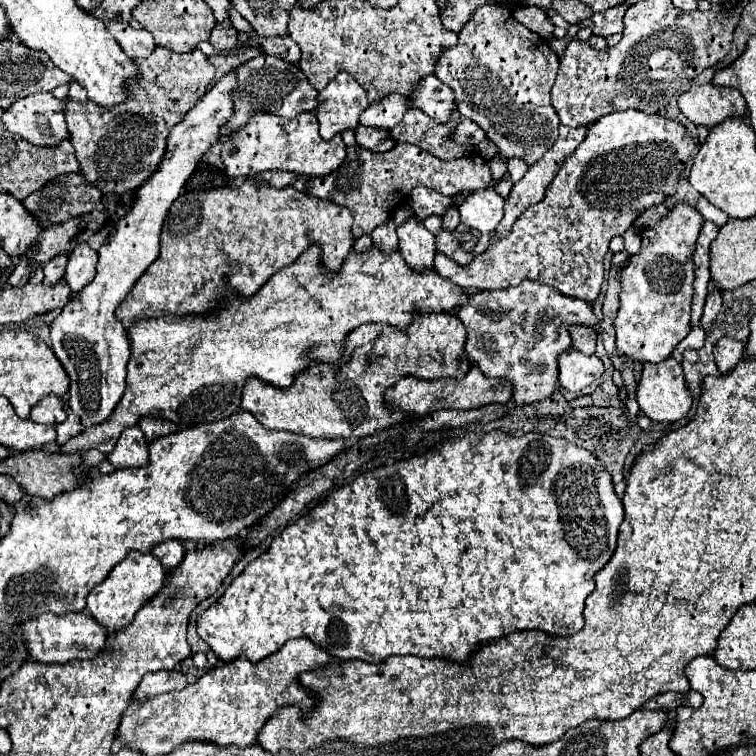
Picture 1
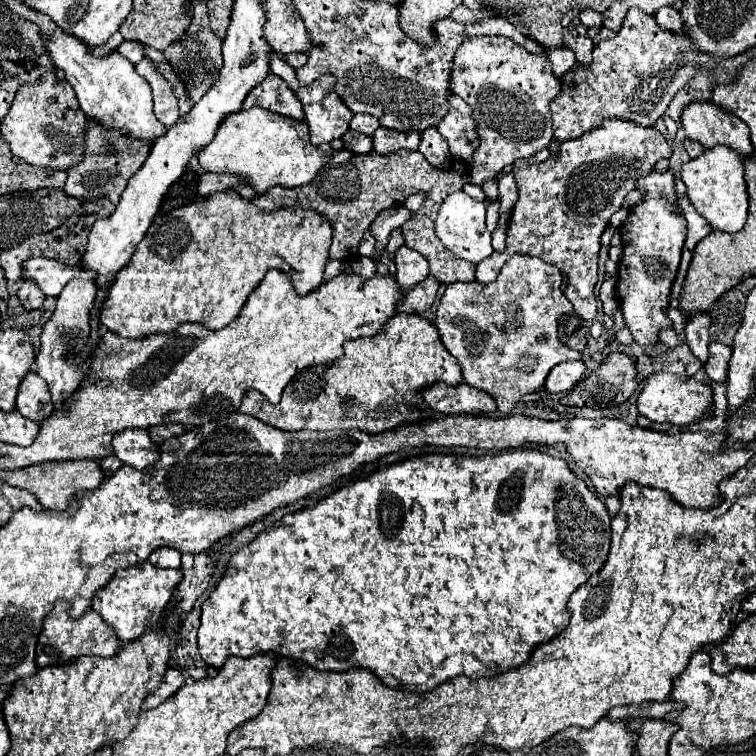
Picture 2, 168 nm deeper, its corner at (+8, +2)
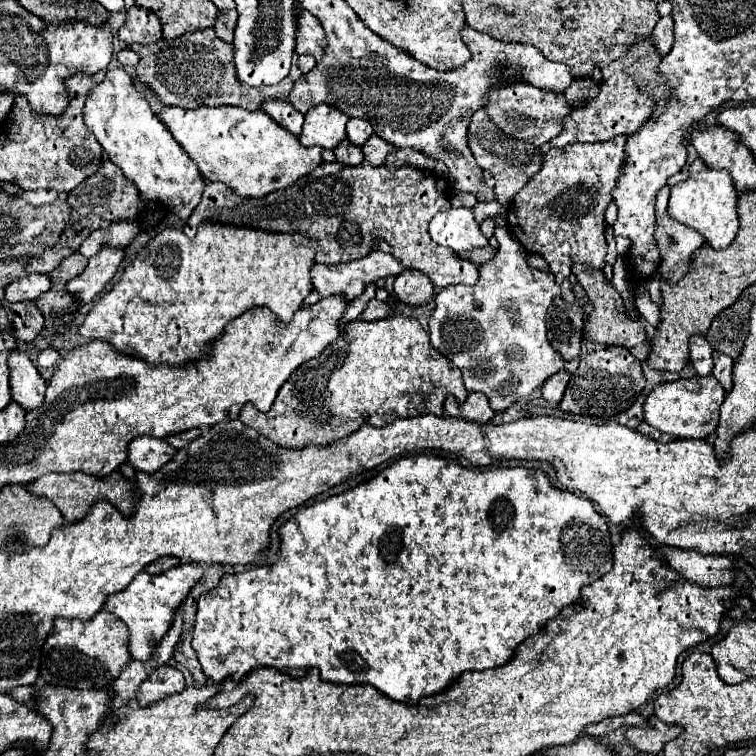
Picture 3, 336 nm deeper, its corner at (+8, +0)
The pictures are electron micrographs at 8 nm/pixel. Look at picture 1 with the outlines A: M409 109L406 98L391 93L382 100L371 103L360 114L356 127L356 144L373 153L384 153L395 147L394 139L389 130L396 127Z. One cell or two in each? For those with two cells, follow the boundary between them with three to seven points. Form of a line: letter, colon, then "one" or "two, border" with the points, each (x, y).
A: two, border (359, 124), (384, 128), (388, 131)

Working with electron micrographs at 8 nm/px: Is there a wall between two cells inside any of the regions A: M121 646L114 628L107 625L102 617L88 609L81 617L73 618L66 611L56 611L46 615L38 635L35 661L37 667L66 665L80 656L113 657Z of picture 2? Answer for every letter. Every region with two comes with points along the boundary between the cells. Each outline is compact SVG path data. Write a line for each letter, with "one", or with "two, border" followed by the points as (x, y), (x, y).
A: one

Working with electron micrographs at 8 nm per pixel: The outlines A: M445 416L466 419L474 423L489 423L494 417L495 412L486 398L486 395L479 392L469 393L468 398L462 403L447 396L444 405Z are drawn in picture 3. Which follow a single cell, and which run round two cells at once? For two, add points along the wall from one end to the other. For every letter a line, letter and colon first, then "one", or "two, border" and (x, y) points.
A: one

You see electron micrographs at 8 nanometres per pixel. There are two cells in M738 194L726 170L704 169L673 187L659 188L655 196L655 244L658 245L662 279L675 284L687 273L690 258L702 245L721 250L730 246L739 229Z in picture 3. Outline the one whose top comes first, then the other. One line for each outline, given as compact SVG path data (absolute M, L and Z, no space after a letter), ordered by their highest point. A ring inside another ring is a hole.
M707 168L671 187L667 215L682 226L692 228L702 235L708 248L725 249L734 241L739 229L738 197L729 171Z
M671 187L659 188L655 196L655 244L658 245L661 263L659 265L662 279L675 284L687 273L690 258L694 251L705 245L702 235L694 229L682 226L667 215L667 204Z

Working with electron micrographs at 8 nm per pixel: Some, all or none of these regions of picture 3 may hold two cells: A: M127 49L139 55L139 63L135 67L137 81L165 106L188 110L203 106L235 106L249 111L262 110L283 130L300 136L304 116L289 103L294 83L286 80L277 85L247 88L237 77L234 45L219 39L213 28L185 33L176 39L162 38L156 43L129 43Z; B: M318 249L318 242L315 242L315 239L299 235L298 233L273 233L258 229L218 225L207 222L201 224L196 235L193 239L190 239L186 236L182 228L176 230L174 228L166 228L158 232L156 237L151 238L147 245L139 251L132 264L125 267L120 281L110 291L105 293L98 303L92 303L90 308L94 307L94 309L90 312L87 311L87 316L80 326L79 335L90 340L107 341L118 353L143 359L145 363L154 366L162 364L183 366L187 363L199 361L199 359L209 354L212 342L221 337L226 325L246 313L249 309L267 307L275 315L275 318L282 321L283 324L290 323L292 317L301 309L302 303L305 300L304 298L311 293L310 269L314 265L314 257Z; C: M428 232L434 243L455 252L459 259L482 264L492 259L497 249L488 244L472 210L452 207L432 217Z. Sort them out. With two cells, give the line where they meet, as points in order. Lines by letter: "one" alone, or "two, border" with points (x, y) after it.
A: two, border (288, 101), (285, 99), (268, 98), (260, 106), (261, 109)
B: one
C: two, border (488, 246), (474, 247), (455, 253)

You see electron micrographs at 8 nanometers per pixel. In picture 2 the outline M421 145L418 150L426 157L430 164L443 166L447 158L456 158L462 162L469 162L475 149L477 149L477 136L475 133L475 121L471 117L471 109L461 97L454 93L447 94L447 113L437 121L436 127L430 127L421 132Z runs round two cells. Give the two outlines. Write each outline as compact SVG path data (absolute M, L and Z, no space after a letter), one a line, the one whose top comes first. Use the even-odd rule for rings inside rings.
M447 94L447 113L439 118L436 128L447 141L449 157L469 162L477 149L477 136L471 109L461 97Z
M430 127L421 132L421 145L418 150L426 157L430 164L435 166L443 166L447 163L448 146L447 141L440 135L436 127Z

